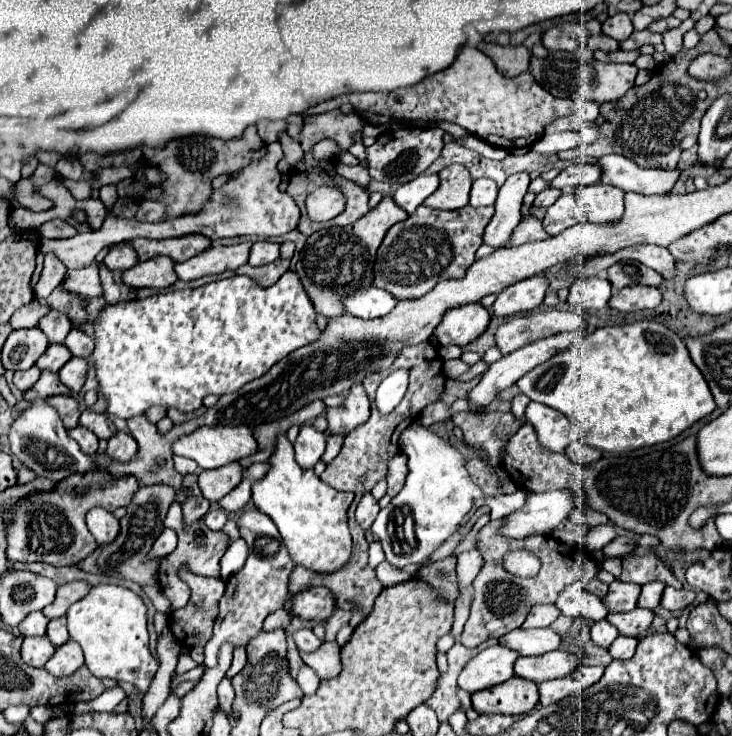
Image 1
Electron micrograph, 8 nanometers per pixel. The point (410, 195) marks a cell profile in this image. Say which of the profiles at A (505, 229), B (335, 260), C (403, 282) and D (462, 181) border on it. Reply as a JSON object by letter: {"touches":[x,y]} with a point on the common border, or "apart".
{"A":"apart","B":{"touches":[399,206]},"C":{"touches":[415,209]},"D":{"touches":[434,190]}}

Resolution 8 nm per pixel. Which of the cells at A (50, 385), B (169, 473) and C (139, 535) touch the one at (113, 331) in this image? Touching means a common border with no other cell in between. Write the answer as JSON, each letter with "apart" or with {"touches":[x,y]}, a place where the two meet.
{"A":"apart","B":{"touches":[135,416]},"C":"apart"}

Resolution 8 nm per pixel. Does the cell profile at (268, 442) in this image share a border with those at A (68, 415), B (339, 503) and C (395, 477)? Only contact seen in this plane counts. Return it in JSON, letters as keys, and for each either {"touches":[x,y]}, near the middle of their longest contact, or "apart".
{"A":"apart","B":{"touches":[275,444]},"C":"apart"}

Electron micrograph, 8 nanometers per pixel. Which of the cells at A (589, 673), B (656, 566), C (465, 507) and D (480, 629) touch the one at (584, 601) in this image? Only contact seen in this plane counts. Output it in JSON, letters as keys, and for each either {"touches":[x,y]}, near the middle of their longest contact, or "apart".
{"A":"apart","B":"apart","C":"apart","D":{"touches":[564,588]}}

